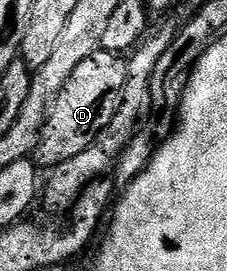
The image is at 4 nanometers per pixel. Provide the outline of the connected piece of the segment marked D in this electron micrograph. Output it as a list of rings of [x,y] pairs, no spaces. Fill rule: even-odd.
[[[101,49],[80,61],[38,134],[32,158],[39,168],[53,169],[69,161],[76,153],[88,149],[88,145],[108,129],[108,121],[112,121],[116,109],[120,109],[124,85],[128,81],[126,64],[127,60],[121,54]]]

